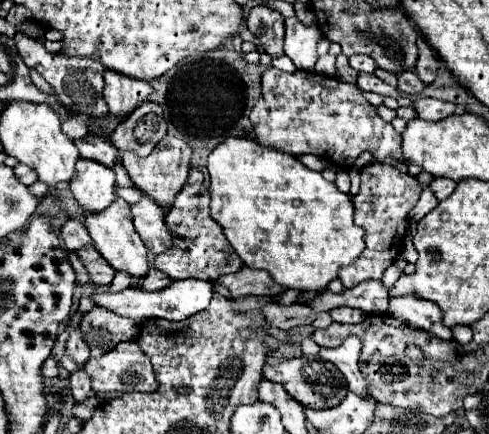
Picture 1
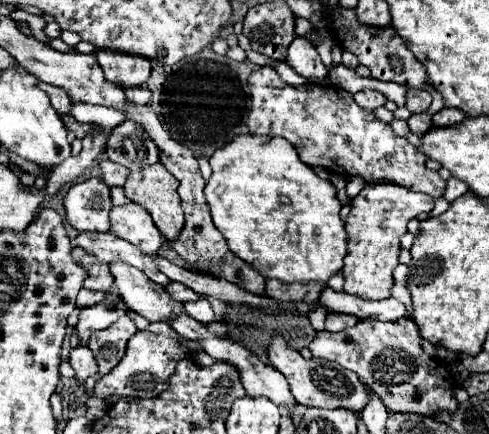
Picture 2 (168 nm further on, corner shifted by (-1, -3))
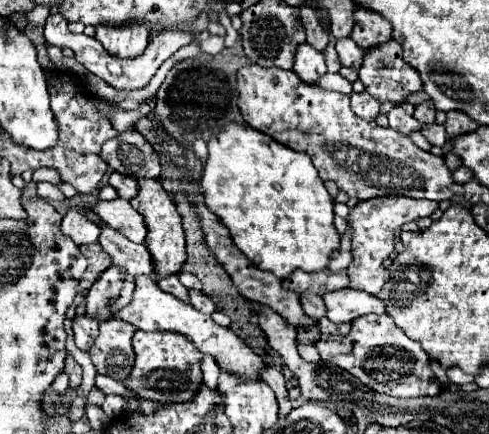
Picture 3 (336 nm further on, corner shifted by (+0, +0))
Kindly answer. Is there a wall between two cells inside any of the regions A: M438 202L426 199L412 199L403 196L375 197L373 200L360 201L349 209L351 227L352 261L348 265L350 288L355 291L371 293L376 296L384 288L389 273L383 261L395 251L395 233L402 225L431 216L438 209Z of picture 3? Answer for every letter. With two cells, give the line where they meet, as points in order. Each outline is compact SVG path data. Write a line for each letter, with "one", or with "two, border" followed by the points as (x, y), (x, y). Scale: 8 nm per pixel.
A: one

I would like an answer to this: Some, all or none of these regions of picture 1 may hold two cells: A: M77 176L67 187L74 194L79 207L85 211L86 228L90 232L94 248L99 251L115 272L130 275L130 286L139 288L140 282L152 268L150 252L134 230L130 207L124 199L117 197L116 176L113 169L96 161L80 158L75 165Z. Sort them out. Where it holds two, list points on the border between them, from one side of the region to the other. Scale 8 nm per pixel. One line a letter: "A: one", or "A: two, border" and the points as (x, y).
A: two, border (117, 198), (99, 212), (89, 212), (86, 215)

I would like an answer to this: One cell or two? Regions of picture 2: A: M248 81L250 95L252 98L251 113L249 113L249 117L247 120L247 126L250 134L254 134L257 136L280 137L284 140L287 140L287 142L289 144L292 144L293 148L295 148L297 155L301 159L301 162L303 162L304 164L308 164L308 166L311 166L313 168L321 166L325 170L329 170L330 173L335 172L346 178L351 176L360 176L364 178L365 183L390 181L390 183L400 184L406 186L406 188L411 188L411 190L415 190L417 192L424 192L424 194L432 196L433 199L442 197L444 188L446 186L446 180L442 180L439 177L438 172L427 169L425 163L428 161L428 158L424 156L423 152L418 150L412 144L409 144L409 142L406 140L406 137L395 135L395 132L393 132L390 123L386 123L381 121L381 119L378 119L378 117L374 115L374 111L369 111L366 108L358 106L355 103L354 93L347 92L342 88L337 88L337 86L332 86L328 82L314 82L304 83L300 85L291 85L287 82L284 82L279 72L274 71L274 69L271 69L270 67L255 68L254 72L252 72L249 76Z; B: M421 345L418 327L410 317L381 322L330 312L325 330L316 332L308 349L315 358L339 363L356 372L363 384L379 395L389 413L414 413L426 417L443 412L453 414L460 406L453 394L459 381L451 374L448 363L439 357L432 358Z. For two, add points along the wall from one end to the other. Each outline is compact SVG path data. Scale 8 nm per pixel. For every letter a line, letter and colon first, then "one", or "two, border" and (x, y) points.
A: one
B: two, border (359, 318), (353, 325), (340, 331), (325, 330)

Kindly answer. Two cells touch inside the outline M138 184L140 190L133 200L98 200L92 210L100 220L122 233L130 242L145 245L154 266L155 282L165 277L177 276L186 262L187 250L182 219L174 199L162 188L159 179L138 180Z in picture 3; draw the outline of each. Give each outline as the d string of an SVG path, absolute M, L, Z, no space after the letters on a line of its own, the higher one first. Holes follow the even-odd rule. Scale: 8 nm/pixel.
M159 179L138 180L138 184L140 190L129 202L137 213L142 215L146 224L147 234L143 244L150 253L151 263L154 266L154 280L157 282L165 277L177 276L186 262L187 250L182 219L179 217L174 199L162 188Z
M121 198L113 200L98 200L92 209L100 220L126 238L130 242L143 244L147 229L142 215L132 207L129 201Z

